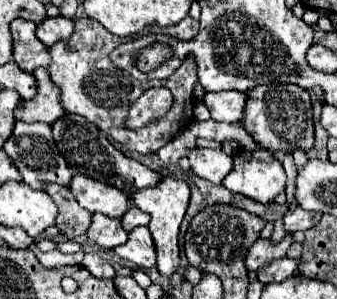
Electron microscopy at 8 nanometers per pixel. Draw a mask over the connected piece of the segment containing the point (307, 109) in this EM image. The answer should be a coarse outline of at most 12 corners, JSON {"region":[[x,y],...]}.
{"region":[[251,89],[243,127],[273,155],[315,147],[311,97]]}

